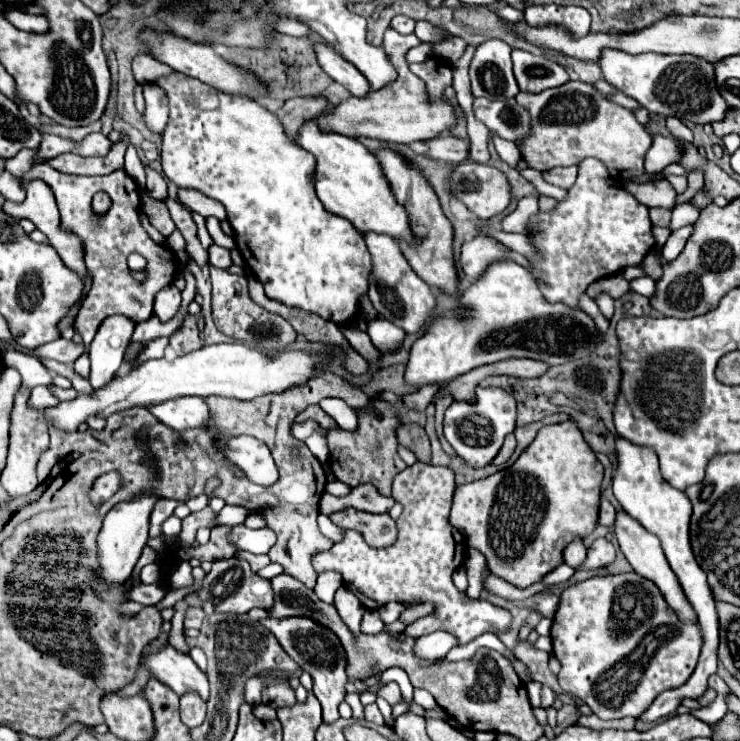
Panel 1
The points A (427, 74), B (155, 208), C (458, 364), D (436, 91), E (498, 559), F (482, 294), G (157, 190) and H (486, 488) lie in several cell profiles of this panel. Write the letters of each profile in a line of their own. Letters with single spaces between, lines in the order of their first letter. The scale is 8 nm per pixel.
A D
B
C F
E H
G

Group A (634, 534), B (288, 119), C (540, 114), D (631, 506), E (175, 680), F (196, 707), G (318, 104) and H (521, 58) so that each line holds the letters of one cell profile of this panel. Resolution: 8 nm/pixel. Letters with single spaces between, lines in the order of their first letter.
A
B G
C
D
E
F
H

